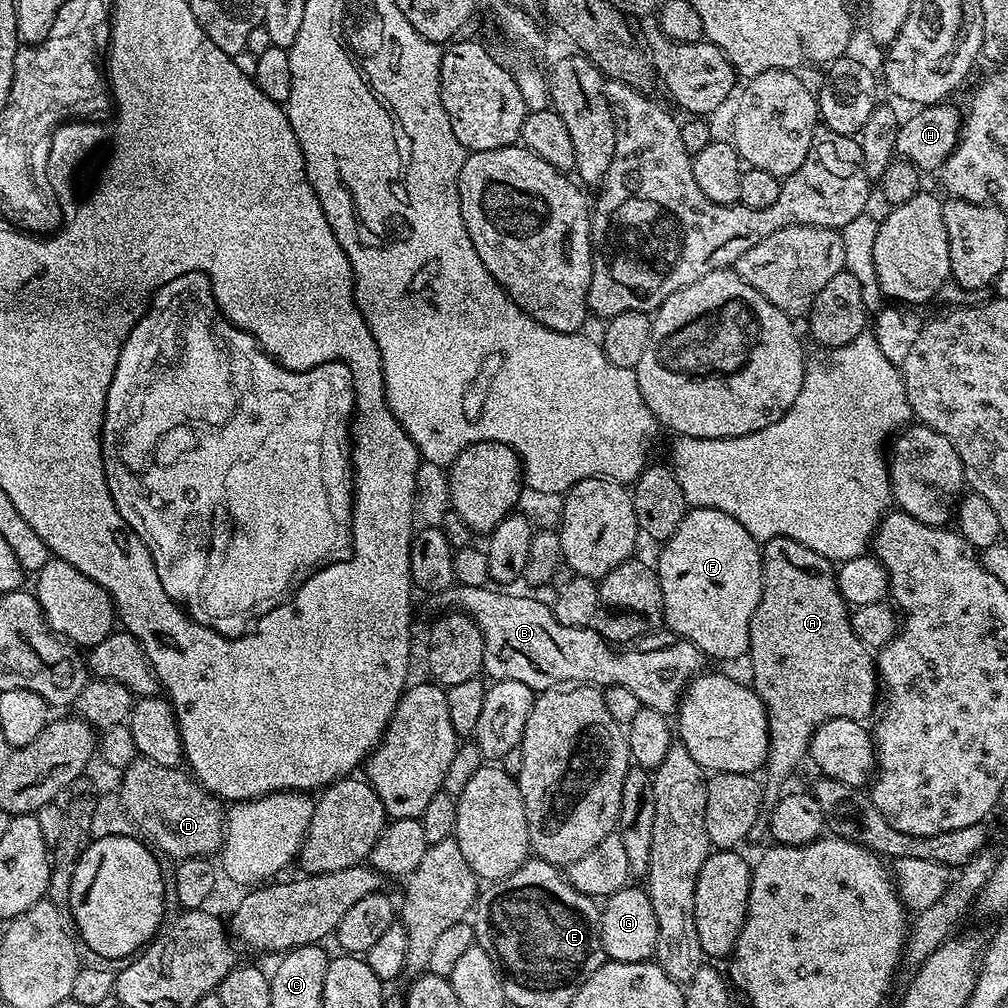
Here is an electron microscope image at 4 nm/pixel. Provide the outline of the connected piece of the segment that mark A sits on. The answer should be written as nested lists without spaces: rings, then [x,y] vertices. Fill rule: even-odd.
[[[785,536],[770,538],[768,541],[765,541],[761,547],[761,560],[763,562],[762,598],[759,599],[759,604],[755,607],[754,614],[751,616],[747,653],[751,656],[753,668],[753,678],[750,681],[751,687],[762,698],[764,708],[768,714],[768,759],[765,761],[762,774],[762,792],[763,794],[776,794],[781,798],[786,794],[784,779],[799,766],[800,759],[805,759],[808,756],[808,742],[811,740],[812,735],[816,733],[820,724],[830,722],[834,718],[846,718],[847,720],[864,722],[867,721],[866,718],[868,715],[871,717],[877,711],[878,673],[876,671],[876,662],[873,653],[860,641],[858,634],[854,634],[849,605],[845,604],[842,594],[836,585],[836,568],[833,561],[828,560],[814,550],[810,550],[810,546],[806,546],[794,538],[786,538]]]

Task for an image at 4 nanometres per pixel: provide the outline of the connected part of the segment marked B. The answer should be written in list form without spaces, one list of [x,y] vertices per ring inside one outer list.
[[[457,583],[447,588],[442,594],[445,609],[459,610],[472,617],[482,634],[484,643],[485,673],[492,675],[493,681],[513,680],[522,682],[539,694],[550,688],[591,684],[593,686],[626,686],[638,697],[640,705],[653,708],[665,714],[672,714],[679,709],[680,697],[684,695],[689,680],[700,675],[705,667],[706,657],[688,640],[683,640],[671,630],[657,630],[643,636],[631,646],[616,647],[608,643],[596,633],[595,627],[579,628],[578,626],[562,626],[558,618],[554,618],[551,607],[532,596],[511,596],[511,591],[497,590],[492,586],[466,586]]]

